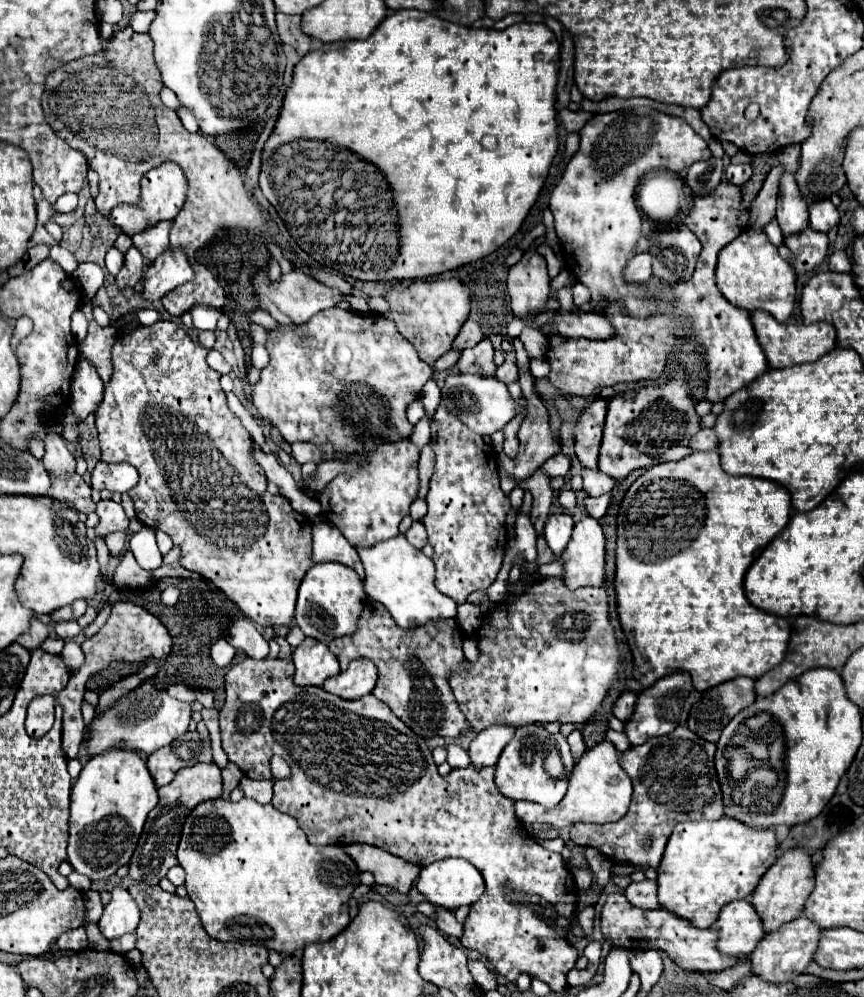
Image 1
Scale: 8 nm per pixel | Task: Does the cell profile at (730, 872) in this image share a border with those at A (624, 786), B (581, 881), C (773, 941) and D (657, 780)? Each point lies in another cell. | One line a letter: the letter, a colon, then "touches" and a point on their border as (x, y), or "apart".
A: apart
B: apart
C: apart
D: touches (680, 823)

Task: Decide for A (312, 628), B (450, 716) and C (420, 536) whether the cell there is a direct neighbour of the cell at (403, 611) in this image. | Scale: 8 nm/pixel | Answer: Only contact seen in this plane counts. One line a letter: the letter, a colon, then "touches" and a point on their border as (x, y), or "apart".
A: touches (364, 589)
B: touches (399, 624)
C: touches (411, 544)

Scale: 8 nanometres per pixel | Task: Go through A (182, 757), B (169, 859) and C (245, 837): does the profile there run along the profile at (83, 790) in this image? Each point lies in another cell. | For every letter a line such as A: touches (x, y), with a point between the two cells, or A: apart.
A: touches (150, 773)
B: touches (144, 825)
C: apart

